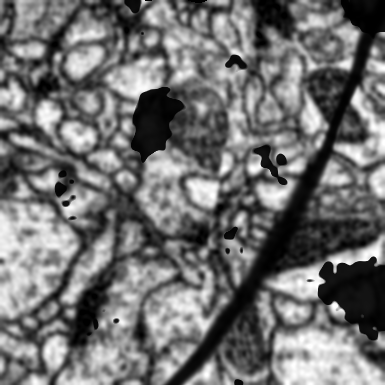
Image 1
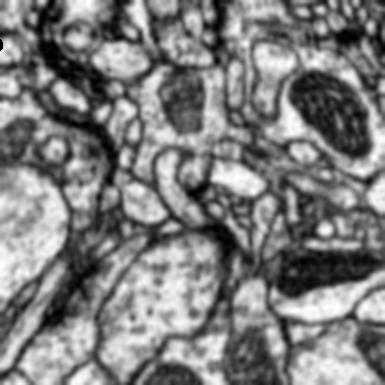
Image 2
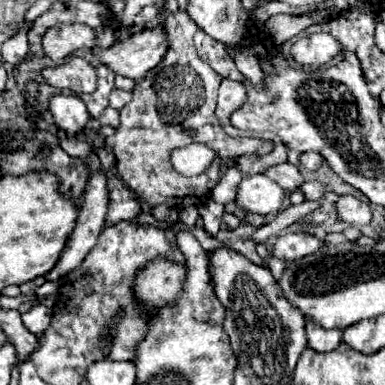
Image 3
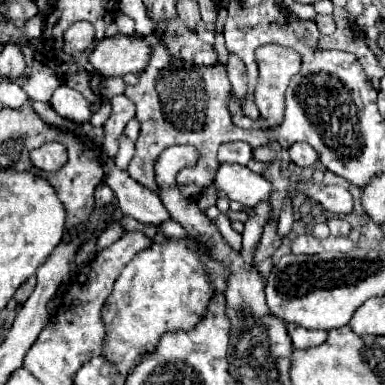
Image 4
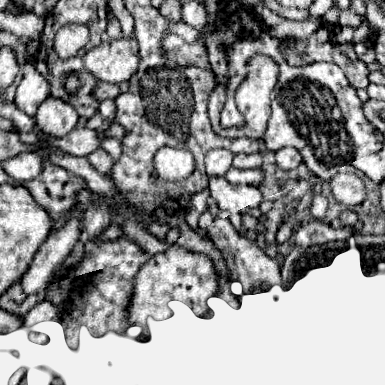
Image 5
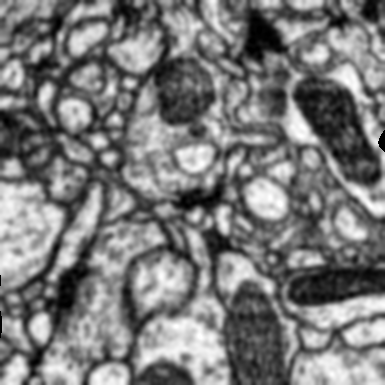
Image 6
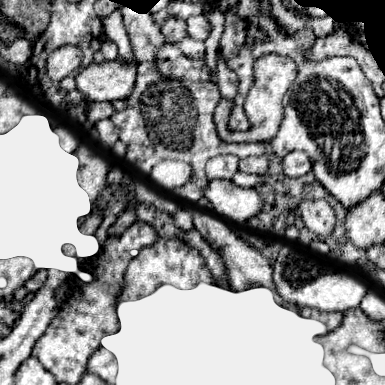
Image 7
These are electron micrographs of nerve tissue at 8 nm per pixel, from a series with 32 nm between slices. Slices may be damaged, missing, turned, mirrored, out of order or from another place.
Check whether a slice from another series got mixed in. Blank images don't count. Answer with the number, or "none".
none

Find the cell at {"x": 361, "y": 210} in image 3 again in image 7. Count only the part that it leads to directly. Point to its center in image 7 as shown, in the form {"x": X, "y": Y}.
{"x": 317, "y": 216}

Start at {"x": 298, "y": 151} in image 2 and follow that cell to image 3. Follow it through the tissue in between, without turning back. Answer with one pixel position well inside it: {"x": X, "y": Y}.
{"x": 311, "y": 161}

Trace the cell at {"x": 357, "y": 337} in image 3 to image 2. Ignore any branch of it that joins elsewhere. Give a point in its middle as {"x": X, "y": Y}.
{"x": 380, "y": 307}

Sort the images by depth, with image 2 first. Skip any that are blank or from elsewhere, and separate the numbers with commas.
2, 4, 7, 5, 1, 6, 3

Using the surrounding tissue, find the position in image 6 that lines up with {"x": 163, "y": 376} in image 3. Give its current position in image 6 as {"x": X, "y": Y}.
{"x": 159, "y": 373}

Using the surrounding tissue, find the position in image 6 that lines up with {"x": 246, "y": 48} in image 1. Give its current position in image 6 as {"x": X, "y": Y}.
{"x": 233, "y": 57}

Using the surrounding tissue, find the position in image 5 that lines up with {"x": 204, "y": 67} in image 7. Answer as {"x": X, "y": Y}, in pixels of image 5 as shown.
{"x": 199, "y": 54}

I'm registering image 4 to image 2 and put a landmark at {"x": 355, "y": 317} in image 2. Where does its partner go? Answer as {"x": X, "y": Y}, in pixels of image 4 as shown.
{"x": 353, "y": 325}

